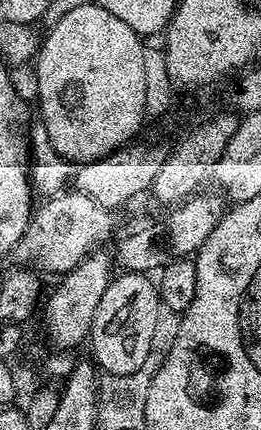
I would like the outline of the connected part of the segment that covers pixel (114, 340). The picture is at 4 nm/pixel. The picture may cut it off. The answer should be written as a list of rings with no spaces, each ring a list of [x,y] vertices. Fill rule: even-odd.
[[[122,271],[112,277],[104,291],[88,334],[88,339],[93,342],[92,359],[102,373],[110,372],[116,376],[135,374],[135,370],[147,362],[147,354],[155,347],[156,340],[153,339],[157,336],[163,305],[158,285],[149,280],[152,279],[140,272]]]

